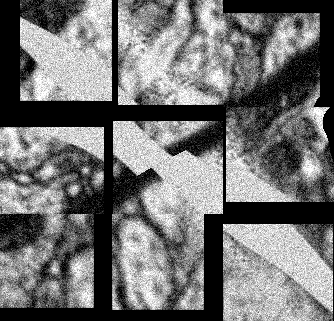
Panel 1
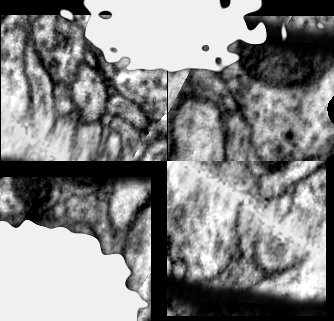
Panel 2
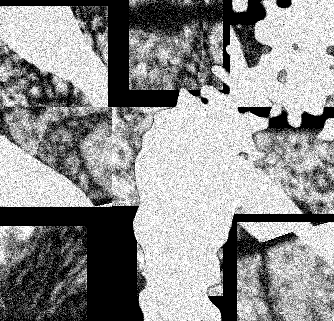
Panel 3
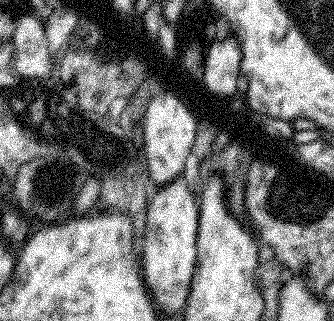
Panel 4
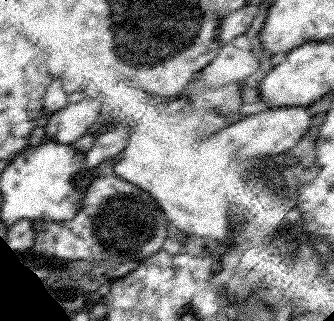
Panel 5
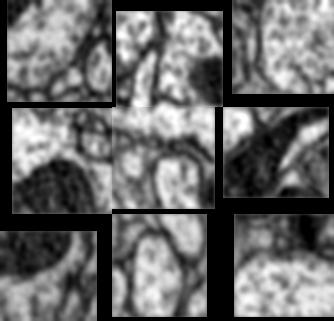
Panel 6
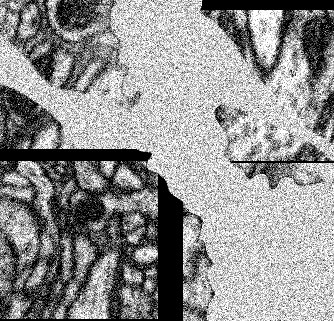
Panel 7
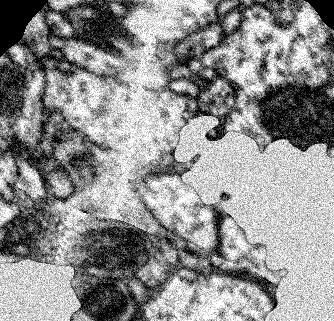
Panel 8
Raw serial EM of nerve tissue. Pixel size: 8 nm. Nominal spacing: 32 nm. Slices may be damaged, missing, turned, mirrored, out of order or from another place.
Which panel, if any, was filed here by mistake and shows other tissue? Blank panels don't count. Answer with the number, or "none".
7

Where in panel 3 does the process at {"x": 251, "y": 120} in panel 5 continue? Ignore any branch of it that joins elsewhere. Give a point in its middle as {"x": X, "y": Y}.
{"x": 106, "y": 149}

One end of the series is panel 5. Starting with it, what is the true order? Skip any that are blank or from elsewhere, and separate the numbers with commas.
5, 6, 2, 1, 3, 8, 4

